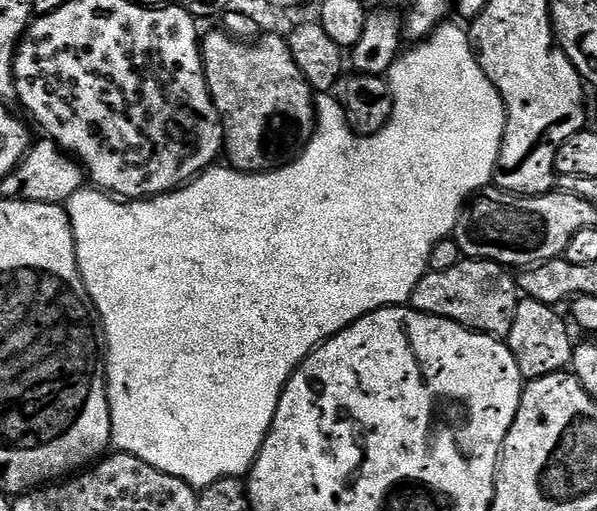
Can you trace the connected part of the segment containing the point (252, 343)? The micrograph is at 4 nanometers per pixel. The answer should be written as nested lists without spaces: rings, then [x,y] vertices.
[[[452,22],[441,23],[427,39],[419,40],[409,51],[407,48],[397,55],[386,76],[392,94],[390,121],[378,133],[357,135],[348,124],[346,113],[342,105],[338,105],[335,94],[317,94],[316,129],[312,132],[311,141],[291,163],[285,163],[274,171],[249,173],[228,165],[213,165],[176,190],[167,191],[165,195],[153,195],[151,199],[117,201],[99,189],[81,189],[68,198],[66,210],[76,242],[76,263],[80,266],[80,276],[92,304],[100,314],[102,339],[106,344],[111,446],[117,452],[138,457],[146,461],[146,465],[154,465],[154,469],[170,473],[194,489],[231,475],[247,476],[274,421],[282,389],[296,372],[296,366],[321,343],[364,315],[383,307],[399,307],[411,300],[414,285],[418,285],[420,278],[428,271],[430,249],[455,232],[464,204],[477,191],[484,190],[493,182],[504,126],[508,124],[502,97],[498,89],[494,89],[490,77],[482,73],[482,65],[472,50],[467,30]]]

